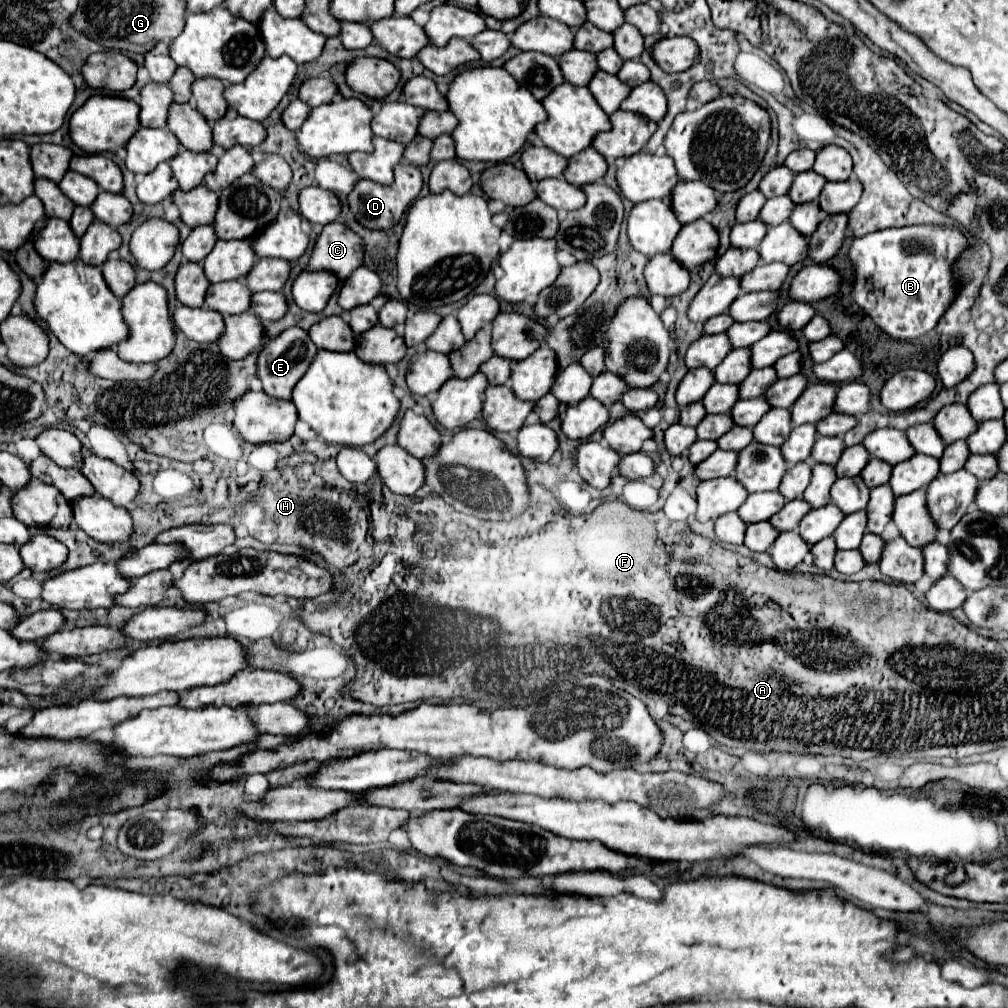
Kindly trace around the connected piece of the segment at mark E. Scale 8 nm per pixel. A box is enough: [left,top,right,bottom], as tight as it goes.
[257,328,317,400]

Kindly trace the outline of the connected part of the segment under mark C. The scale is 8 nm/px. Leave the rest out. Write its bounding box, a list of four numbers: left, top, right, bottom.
[309,224,363,280]

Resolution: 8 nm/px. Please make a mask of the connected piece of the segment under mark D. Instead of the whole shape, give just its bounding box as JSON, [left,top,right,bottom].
[347,164,423,230]

